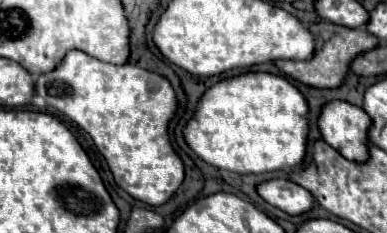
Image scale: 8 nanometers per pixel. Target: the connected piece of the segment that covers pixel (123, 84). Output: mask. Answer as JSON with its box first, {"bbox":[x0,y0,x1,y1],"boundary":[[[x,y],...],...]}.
{"bbox":[37,51,185,207],"boundary":[[[69,51],[59,69],[39,77],[37,95],[43,97],[51,107],[59,109],[63,115],[67,115],[71,121],[75,121],[93,137],[97,149],[107,159],[117,185],[123,187],[131,197],[157,207],[167,203],[181,187],[185,179],[185,165],[181,157],[175,153],[169,137],[169,121],[177,111],[177,93],[173,91],[169,79],[161,77],[159,85],[157,73],[145,71],[137,65],[113,65],[93,59],[83,51]]]}

